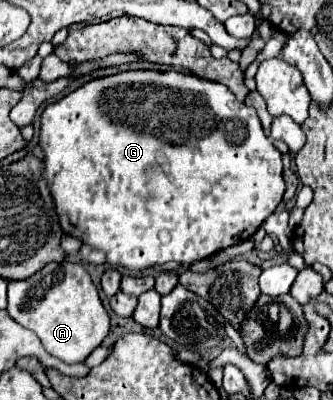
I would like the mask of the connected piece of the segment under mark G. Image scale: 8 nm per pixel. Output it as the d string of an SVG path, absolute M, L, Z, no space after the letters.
M124 71L118 75L102 77L88 81L74 93L66 95L64 99L48 105L42 113L42 127L40 127L40 147L46 155L44 159L44 179L50 187L62 231L70 237L80 239L86 245L92 245L106 253L106 261L110 265L122 265L128 269L146 269L154 263L194 263L208 259L210 255L242 243L250 239L258 227L264 223L266 217L274 213L278 203L284 195L284 179L282 179L282 155L274 147L274 143L264 135L260 119L254 107L246 107L240 103L226 85L212 83L192 73L180 71Z

